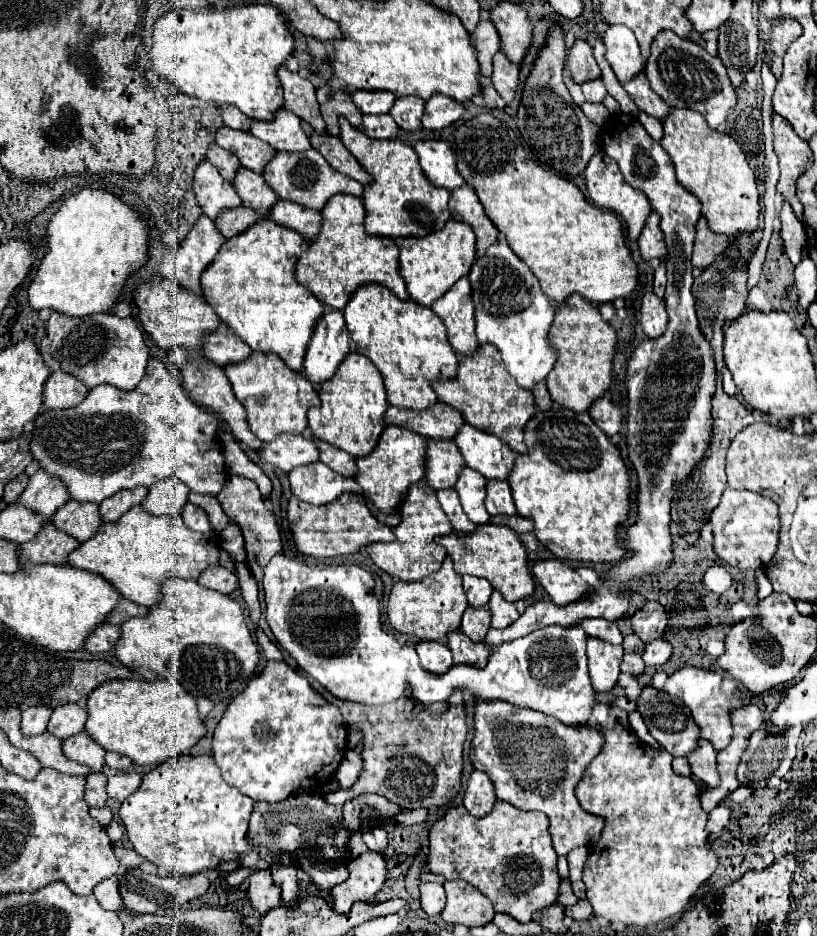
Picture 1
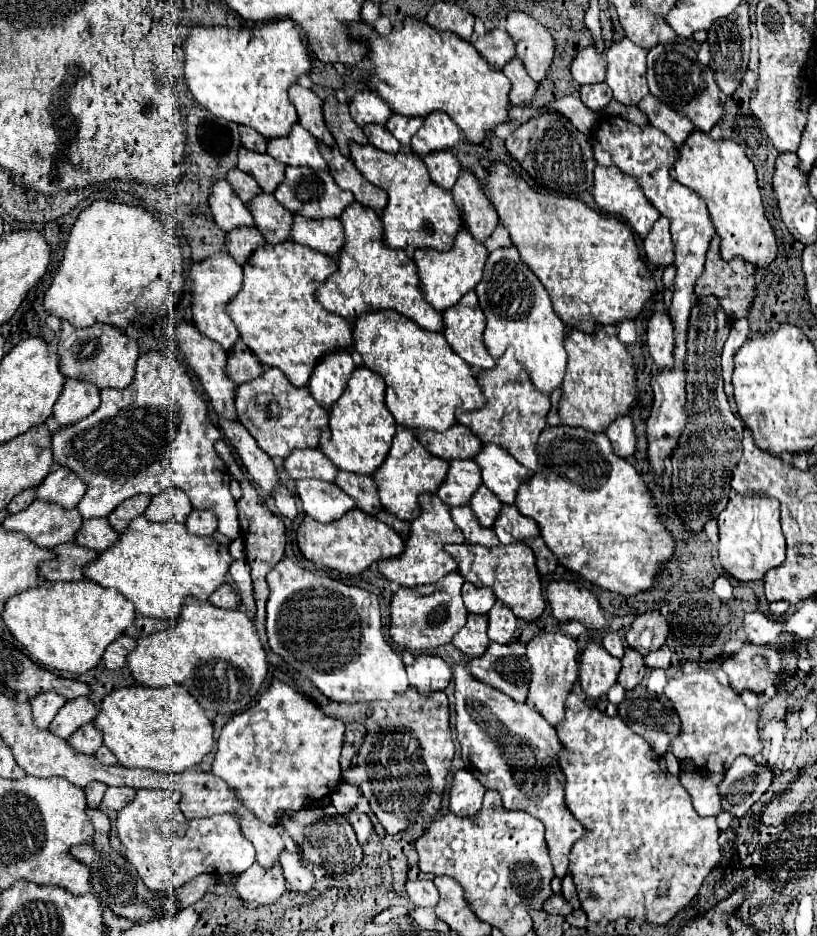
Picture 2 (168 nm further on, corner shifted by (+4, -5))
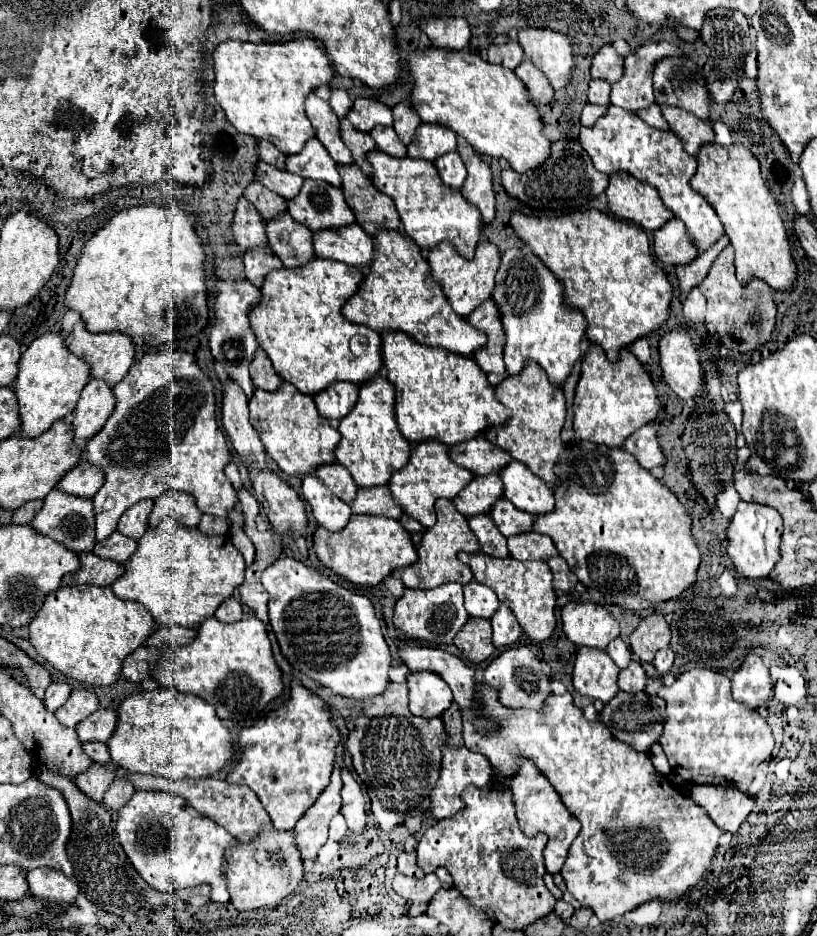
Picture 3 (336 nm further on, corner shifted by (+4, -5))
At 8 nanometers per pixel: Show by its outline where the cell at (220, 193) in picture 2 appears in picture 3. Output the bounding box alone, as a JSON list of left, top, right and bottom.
[234,198,268,250]

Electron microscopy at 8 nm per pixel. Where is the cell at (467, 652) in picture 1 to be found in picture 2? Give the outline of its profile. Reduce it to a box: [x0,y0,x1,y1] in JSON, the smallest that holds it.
[466,642,530,702]

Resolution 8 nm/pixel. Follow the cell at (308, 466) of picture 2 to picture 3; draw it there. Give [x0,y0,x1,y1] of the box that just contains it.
[316,464,358,504]

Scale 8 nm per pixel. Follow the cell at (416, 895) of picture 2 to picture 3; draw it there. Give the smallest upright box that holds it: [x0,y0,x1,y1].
[392,872,440,904]

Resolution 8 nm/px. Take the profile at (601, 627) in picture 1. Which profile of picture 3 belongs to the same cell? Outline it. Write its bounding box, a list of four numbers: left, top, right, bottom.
[606,638,632,668]

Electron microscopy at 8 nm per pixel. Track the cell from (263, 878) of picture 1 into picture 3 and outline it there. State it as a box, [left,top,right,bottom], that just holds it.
[222,826,304,912]

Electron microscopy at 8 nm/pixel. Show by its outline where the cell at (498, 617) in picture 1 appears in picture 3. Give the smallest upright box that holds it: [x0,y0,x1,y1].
[490,604,522,648]

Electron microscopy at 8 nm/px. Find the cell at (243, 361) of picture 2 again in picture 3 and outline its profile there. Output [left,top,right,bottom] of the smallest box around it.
[252,350,284,392]

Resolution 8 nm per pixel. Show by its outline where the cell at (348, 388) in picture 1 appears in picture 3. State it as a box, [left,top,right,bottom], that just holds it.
[336,376,412,486]

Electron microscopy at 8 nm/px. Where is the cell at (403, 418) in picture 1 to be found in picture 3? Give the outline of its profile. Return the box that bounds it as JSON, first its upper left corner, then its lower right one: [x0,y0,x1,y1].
[450,434,512,474]

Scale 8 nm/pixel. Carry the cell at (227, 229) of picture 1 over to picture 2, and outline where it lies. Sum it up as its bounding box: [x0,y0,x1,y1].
[226,226,264,266]

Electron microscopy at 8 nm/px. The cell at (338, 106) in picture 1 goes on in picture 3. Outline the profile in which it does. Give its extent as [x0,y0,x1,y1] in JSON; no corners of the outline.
[340,118,376,176]

